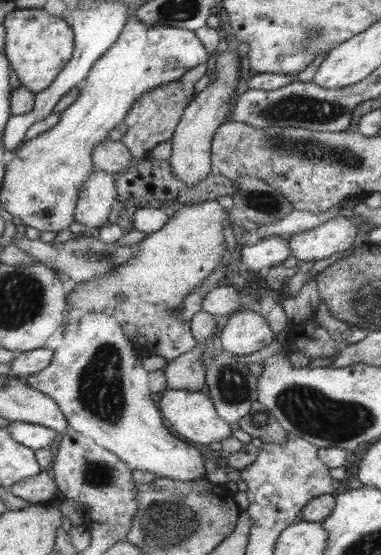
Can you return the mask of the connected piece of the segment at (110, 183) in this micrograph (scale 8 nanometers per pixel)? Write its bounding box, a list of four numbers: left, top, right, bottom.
[75,169,116,233]

